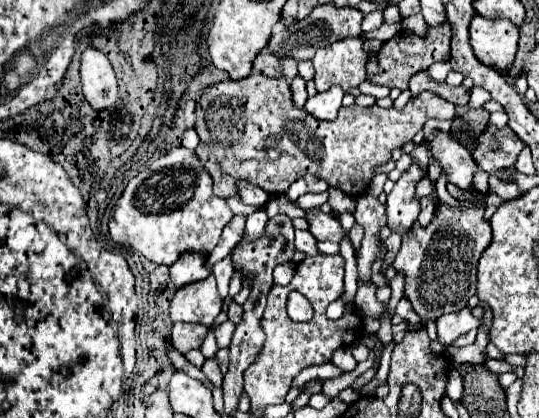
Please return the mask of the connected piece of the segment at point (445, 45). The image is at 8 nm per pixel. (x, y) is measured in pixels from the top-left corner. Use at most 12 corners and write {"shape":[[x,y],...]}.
{"shape":[[451,27],[383,43],[371,81],[407,89],[411,75],[449,59]]}

